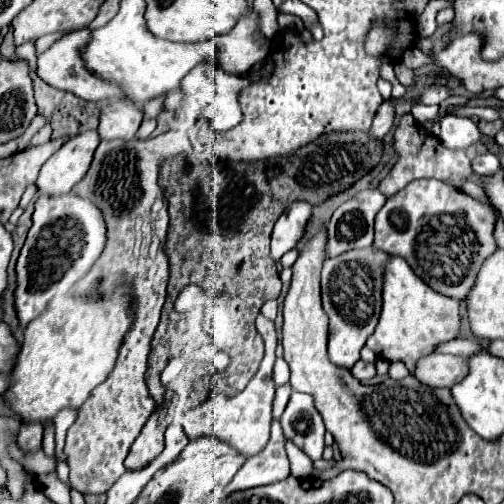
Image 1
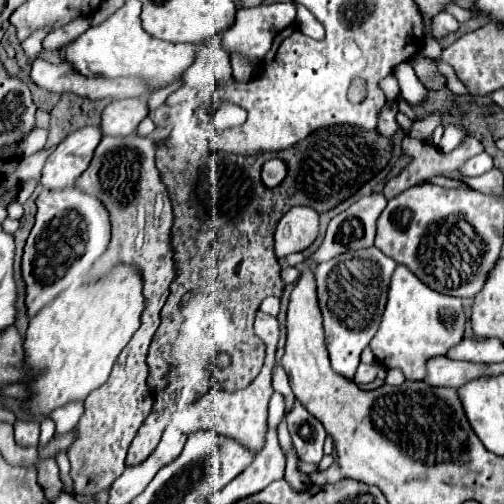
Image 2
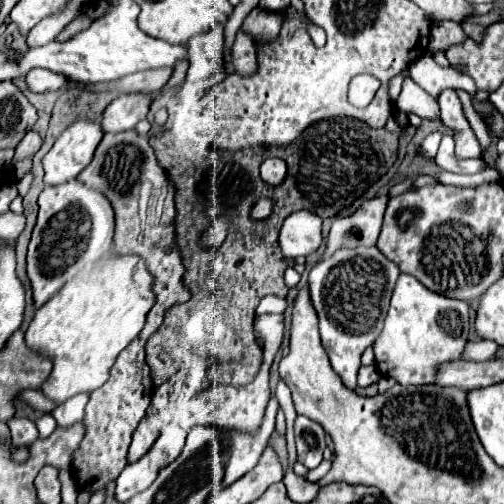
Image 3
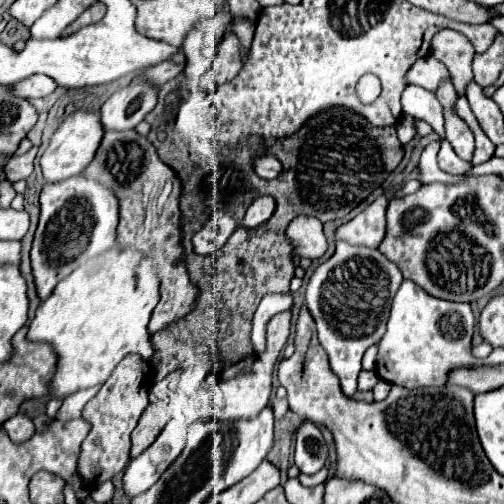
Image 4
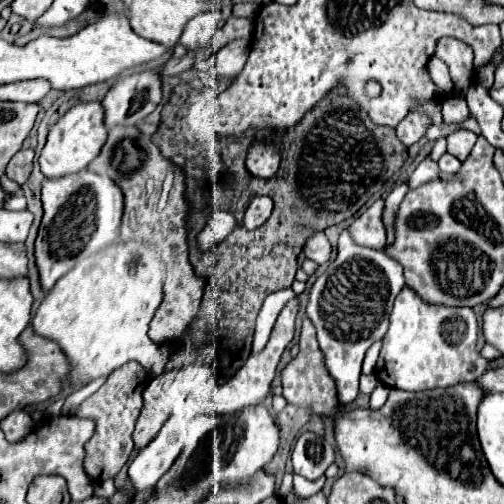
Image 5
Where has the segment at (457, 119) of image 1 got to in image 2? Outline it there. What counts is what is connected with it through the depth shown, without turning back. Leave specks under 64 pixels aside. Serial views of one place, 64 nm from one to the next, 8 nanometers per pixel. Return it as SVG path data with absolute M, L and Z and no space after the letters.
M446 126L438 146L440 152L452 152L460 144L460 140L464 140L464 136L464 126Z

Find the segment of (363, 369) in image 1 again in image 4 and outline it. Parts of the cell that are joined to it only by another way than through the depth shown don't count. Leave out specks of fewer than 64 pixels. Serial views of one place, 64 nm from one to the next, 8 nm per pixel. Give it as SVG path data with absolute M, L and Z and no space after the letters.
M360 372L360 378L358 378L358 390L362 390L362 392L366 392L366 390L372 390L374 386L376 386L376 382L378 382L378 376L376 376L376 372Z

